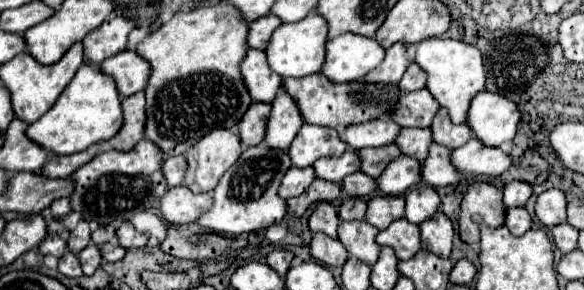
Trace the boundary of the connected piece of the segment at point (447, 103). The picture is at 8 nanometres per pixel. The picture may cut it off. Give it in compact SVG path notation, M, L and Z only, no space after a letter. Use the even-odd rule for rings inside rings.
M429 38L417 46L415 62L427 72L427 90L433 92L437 102L449 110L453 122L463 124L467 120L467 112L469 112L469 104L473 96L485 90L487 74L485 74L481 50L461 40Z

